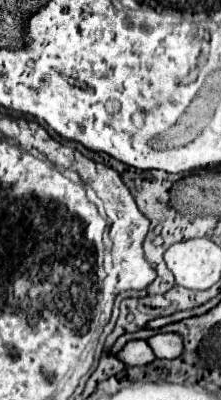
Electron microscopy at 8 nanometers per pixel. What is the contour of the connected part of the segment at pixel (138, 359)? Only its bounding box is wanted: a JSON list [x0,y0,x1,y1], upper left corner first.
[119,339,155,367]

